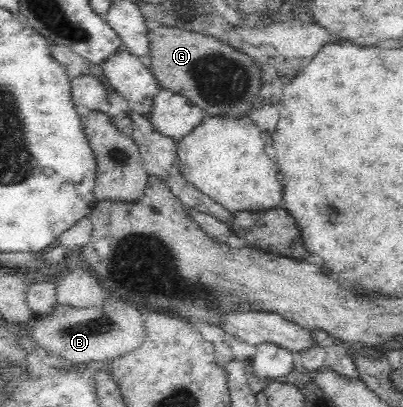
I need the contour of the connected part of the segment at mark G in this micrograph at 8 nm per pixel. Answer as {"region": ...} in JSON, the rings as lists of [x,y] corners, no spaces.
{"region":[[[162,25],[148,29],[148,53],[144,64],[160,88],[183,94],[199,105],[206,116],[240,117],[254,108],[261,89],[261,69],[254,60],[214,36]]]}

